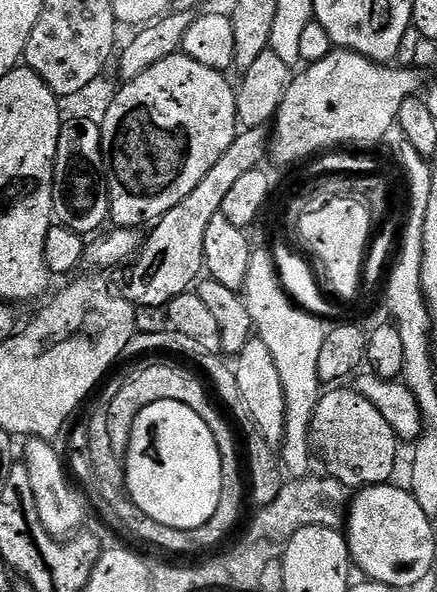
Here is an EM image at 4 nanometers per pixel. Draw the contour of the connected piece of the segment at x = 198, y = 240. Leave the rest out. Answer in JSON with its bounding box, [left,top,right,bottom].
[125,128,269,309]

